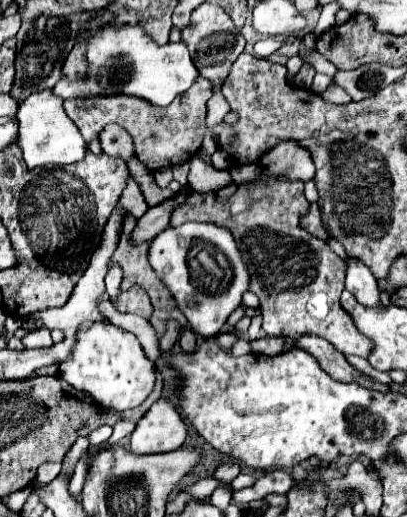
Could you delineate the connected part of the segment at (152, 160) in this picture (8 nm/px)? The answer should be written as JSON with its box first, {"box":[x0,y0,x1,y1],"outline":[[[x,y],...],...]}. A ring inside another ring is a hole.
{"box":[64,77,213,171],"outline":[[[200,77],[190,91],[182,93],[168,107],[154,107],[138,97],[98,97],[98,99],[66,99],[64,109],[68,117],[74,121],[78,129],[84,129],[84,139],[92,141],[108,123],[122,125],[134,139],[136,157],[152,171],[174,167],[178,163],[186,163],[192,155],[198,153],[204,139],[207,126],[207,102],[213,95],[212,85],[208,79]]]}

